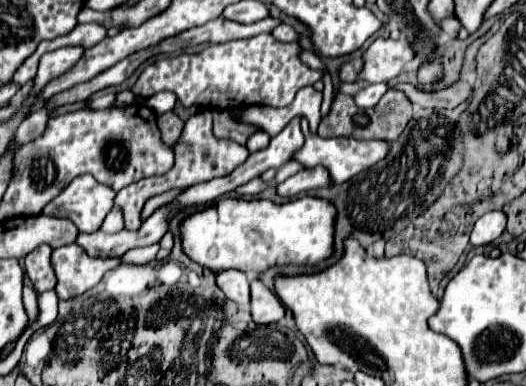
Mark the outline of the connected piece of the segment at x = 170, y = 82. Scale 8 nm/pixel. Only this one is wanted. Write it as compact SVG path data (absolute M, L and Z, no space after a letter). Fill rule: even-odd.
M258 35L250 39L228 41L222 45L210 45L198 55L178 55L174 59L160 59L148 65L136 81L136 95L152 97L160 91L172 91L186 107L196 103L198 107L220 107L232 111L232 105L268 105L268 107L288 107L302 87L314 85L322 79L320 71L310 69L298 59L298 43L280 43L272 35Z

